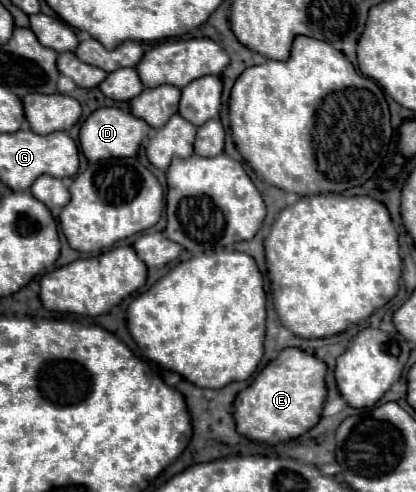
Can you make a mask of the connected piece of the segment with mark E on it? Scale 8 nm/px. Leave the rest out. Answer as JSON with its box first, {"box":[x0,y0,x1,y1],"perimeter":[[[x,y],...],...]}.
{"box":[236,348,326,444],"perimeter":[[[300,348],[282,350],[278,358],[266,364],[266,368],[256,376],[256,380],[236,396],[236,430],[250,440],[266,444],[278,444],[302,436],[320,420],[322,404],[326,400],[324,374],[326,364],[316,356]]]}

